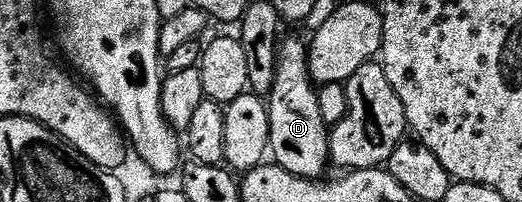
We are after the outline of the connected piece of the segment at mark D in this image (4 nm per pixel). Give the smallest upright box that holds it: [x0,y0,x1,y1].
[266,38,330,180]

